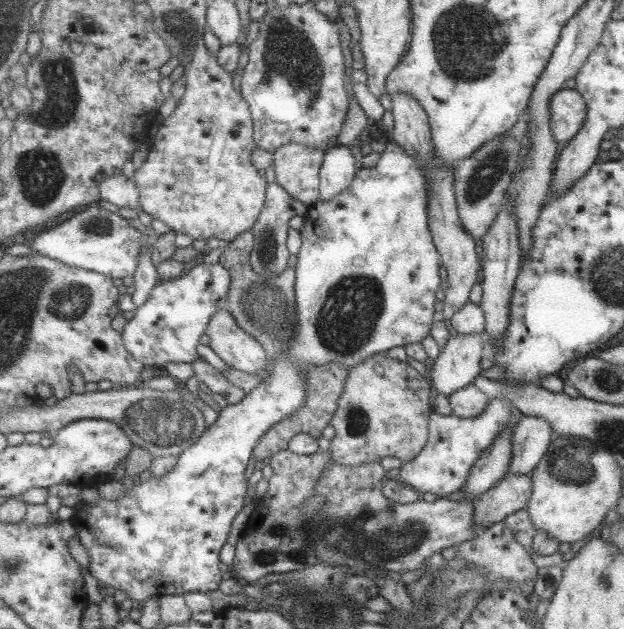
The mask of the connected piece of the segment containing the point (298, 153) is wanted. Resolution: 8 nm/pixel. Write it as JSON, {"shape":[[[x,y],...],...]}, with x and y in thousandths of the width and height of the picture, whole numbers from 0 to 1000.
{"shape":[[[463,227],[439,242],[442,289],[490,326],[511,315],[510,273],[519,242],[494,231]]]}

